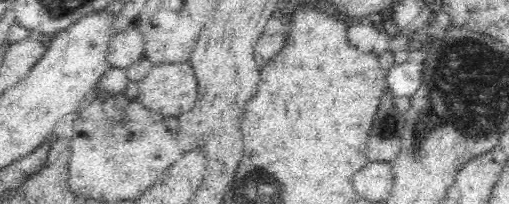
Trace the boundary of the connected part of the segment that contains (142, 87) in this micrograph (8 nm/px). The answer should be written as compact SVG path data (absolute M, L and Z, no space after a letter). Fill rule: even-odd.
M189 60L180 63L161 63L152 65L149 72L139 84L139 96L137 101L156 114L162 117L178 117L181 113L187 112L194 107L198 98L198 83L196 74L192 69Z

